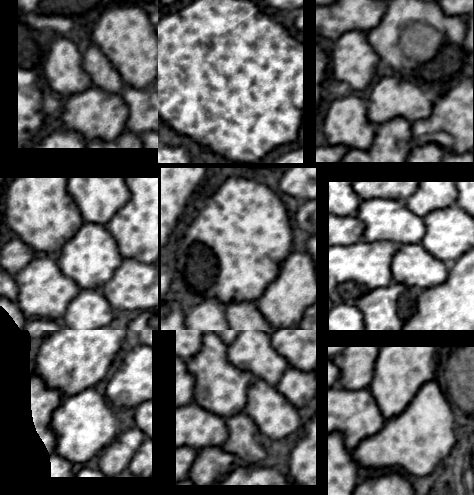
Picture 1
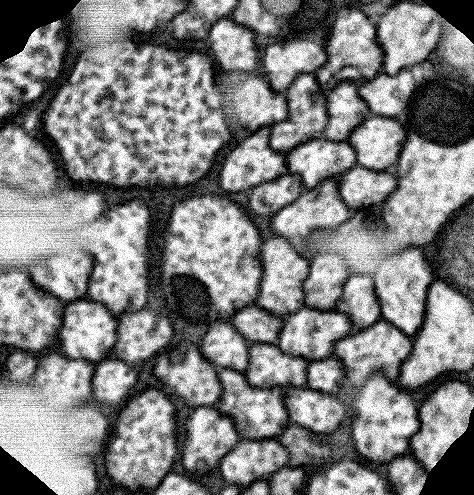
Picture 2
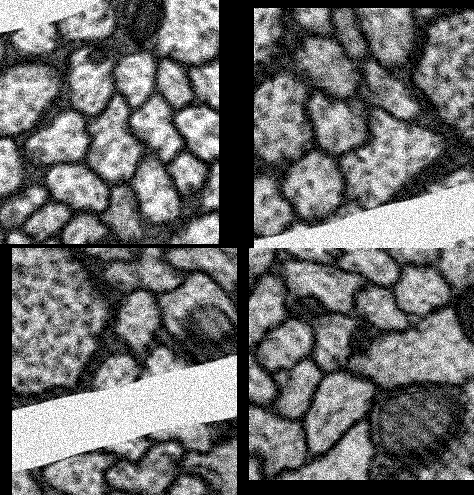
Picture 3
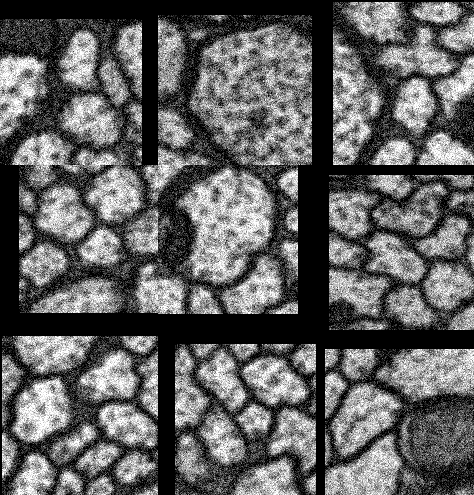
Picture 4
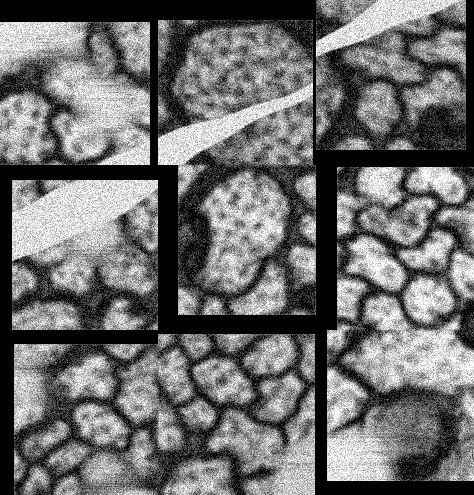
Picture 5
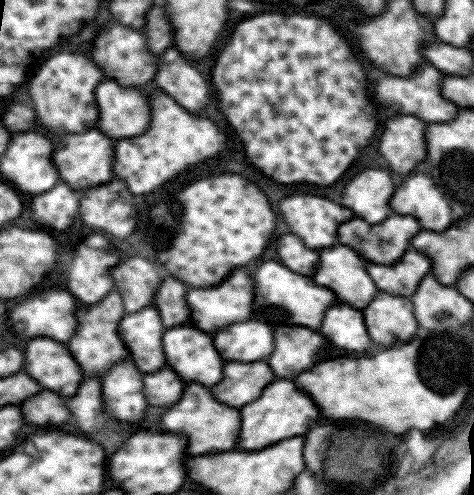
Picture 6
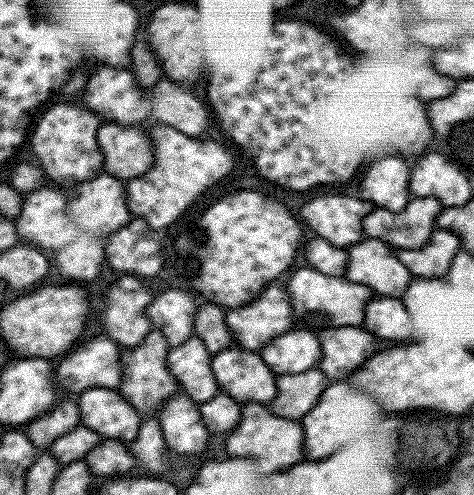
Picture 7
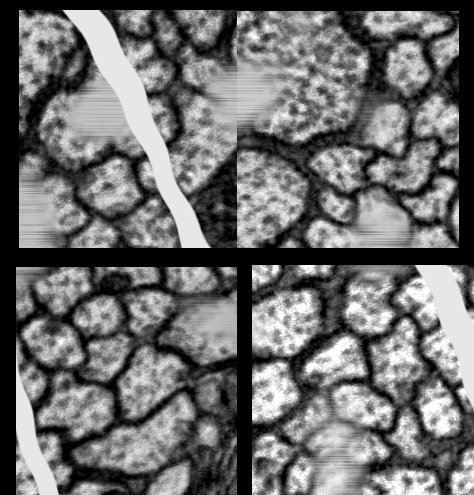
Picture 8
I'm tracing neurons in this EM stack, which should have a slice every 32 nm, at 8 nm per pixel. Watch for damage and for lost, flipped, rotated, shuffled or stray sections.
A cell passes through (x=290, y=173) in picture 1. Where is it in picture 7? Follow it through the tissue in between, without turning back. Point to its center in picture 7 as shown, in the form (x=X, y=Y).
(x=339, y=219)

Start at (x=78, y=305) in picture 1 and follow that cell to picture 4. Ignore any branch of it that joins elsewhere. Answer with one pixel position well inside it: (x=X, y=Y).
(x=103, y=249)

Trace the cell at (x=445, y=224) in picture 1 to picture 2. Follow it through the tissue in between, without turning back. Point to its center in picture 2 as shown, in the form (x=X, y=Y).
(x=379, y=140)

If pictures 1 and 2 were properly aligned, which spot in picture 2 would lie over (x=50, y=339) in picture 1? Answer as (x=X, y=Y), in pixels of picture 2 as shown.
(x=111, y=447)

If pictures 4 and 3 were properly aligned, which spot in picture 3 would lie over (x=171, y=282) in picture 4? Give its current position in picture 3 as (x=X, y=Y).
(x=139, y=59)

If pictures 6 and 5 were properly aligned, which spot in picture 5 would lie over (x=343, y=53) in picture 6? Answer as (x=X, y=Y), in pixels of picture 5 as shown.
(x=298, y=52)

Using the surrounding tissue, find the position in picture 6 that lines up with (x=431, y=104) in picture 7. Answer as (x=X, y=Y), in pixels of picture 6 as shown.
(x=428, y=125)

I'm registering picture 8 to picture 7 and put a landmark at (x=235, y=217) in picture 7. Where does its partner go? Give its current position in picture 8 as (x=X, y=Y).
(x=237, y=176)

